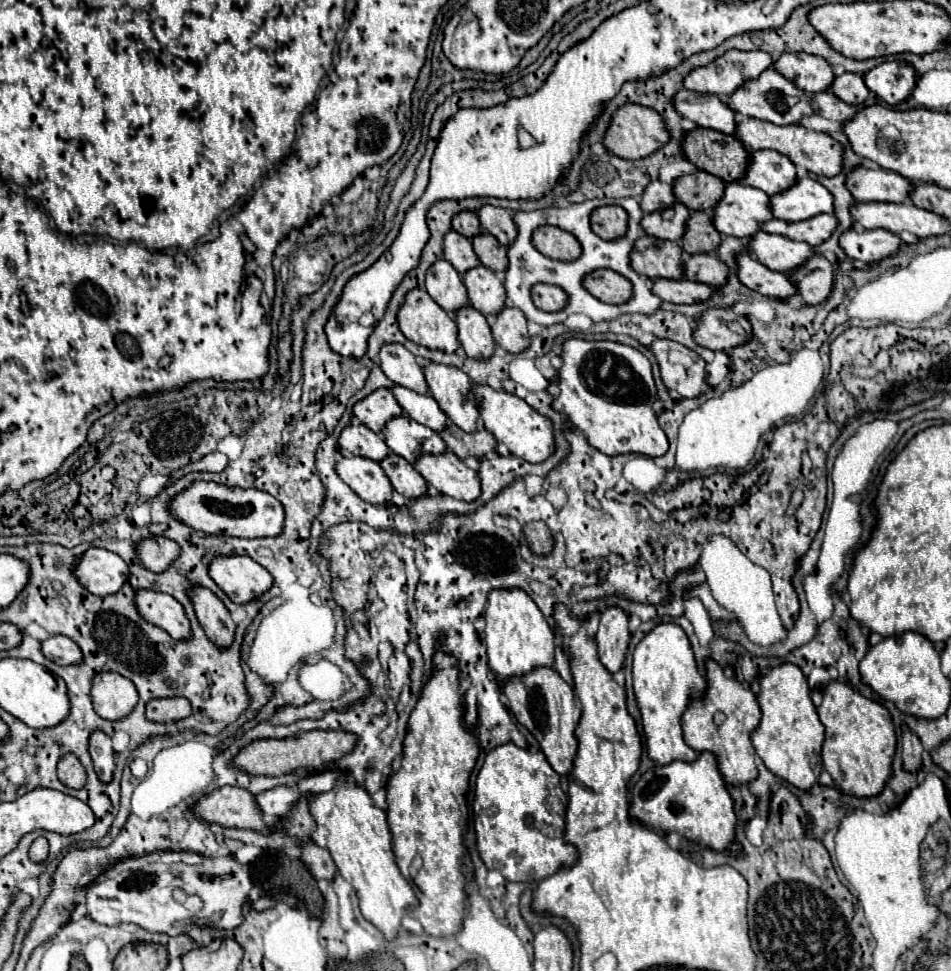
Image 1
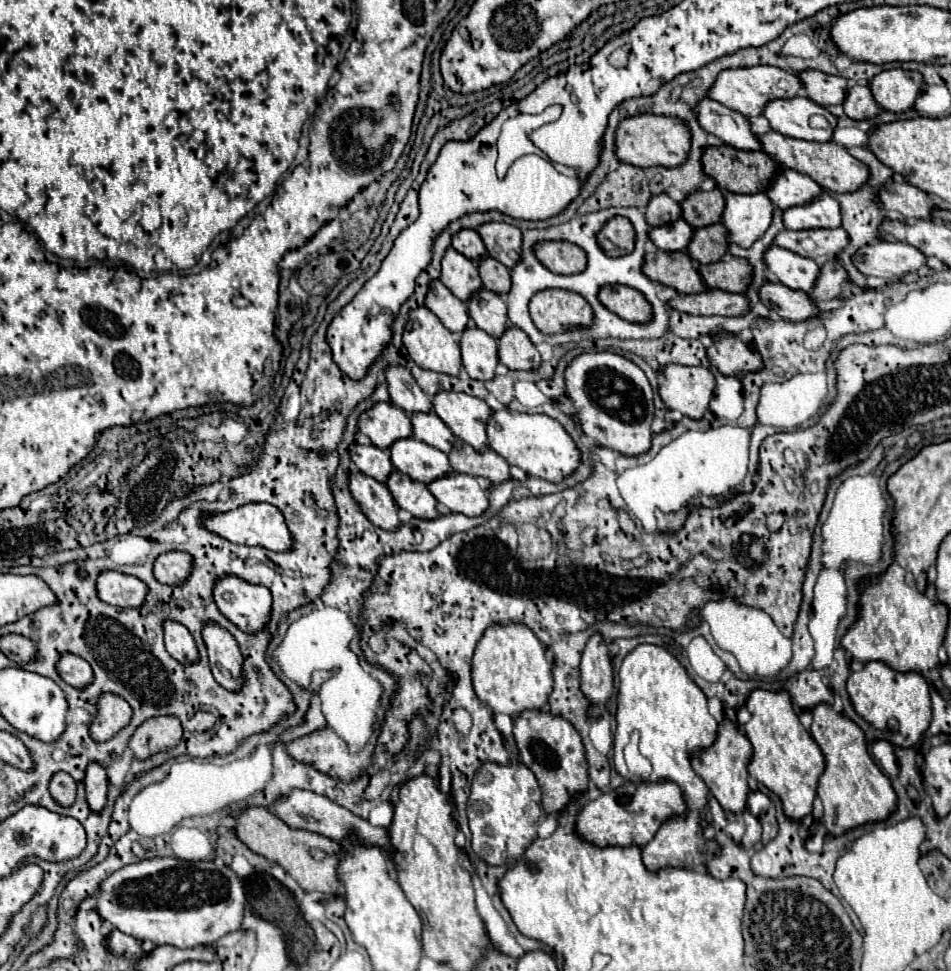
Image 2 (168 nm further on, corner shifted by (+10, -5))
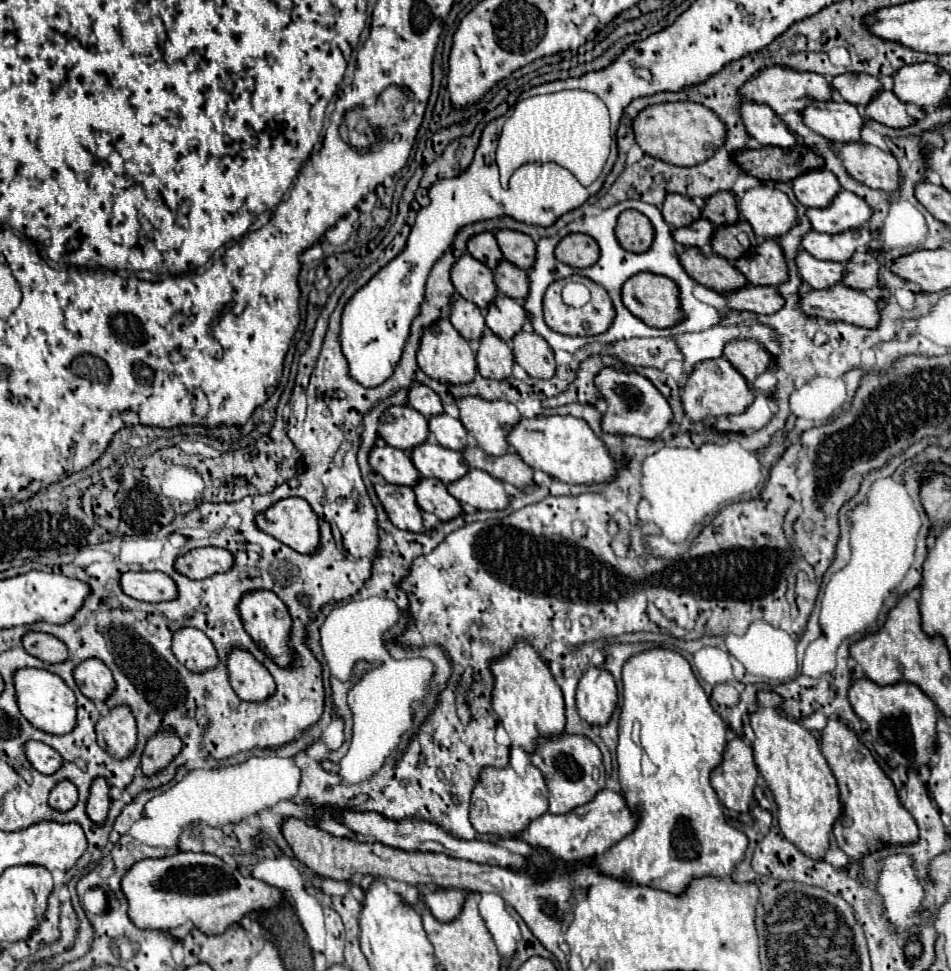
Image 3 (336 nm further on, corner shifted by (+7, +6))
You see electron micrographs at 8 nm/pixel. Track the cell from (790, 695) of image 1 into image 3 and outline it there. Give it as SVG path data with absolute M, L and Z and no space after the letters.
M759 693L759 711L751 715L755 731L753 755L759 773L771 789L779 807L777 819L783 835L815 861L825 861L829 851L829 833L843 813L837 781L821 753L817 739L797 721L785 717L777 707L781 697L775 693Z

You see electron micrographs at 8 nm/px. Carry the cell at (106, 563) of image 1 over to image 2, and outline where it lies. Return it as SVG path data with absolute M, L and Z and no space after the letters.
M116 570L100 572L96 582L98 598L106 604L120 606L120 608L138 608L146 598L146 584L136 576L122 574Z

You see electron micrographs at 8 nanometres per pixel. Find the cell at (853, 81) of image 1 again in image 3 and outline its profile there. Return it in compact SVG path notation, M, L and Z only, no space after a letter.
M881 91L865 107L865 115L869 119L875 119L893 129L903 129L903 127L915 125L915 119L905 111L905 103L901 103L893 91Z

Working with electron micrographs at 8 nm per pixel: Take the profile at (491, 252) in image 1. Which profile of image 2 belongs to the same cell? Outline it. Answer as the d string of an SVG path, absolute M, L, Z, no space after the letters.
M482 256L482 260L478 260L478 270L486 290L492 290L496 294L510 290L510 270L498 260L490 256Z

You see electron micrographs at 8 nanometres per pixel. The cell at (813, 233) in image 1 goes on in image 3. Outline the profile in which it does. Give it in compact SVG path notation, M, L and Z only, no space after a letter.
M869 229L845 231L845 233L837 233L837 237L829 235L829 233L811 231L803 237L803 249L817 259L845 263L845 261L849 261L849 257L853 257L853 253L859 247L869 245L871 241L873 241L873 235Z

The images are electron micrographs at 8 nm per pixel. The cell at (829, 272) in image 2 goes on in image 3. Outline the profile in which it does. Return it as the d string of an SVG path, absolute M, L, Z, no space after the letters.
M865 249L857 251L847 263L845 263L845 279L843 283L853 289L871 289L871 287L883 287L881 283L881 267L877 263L877 257Z

